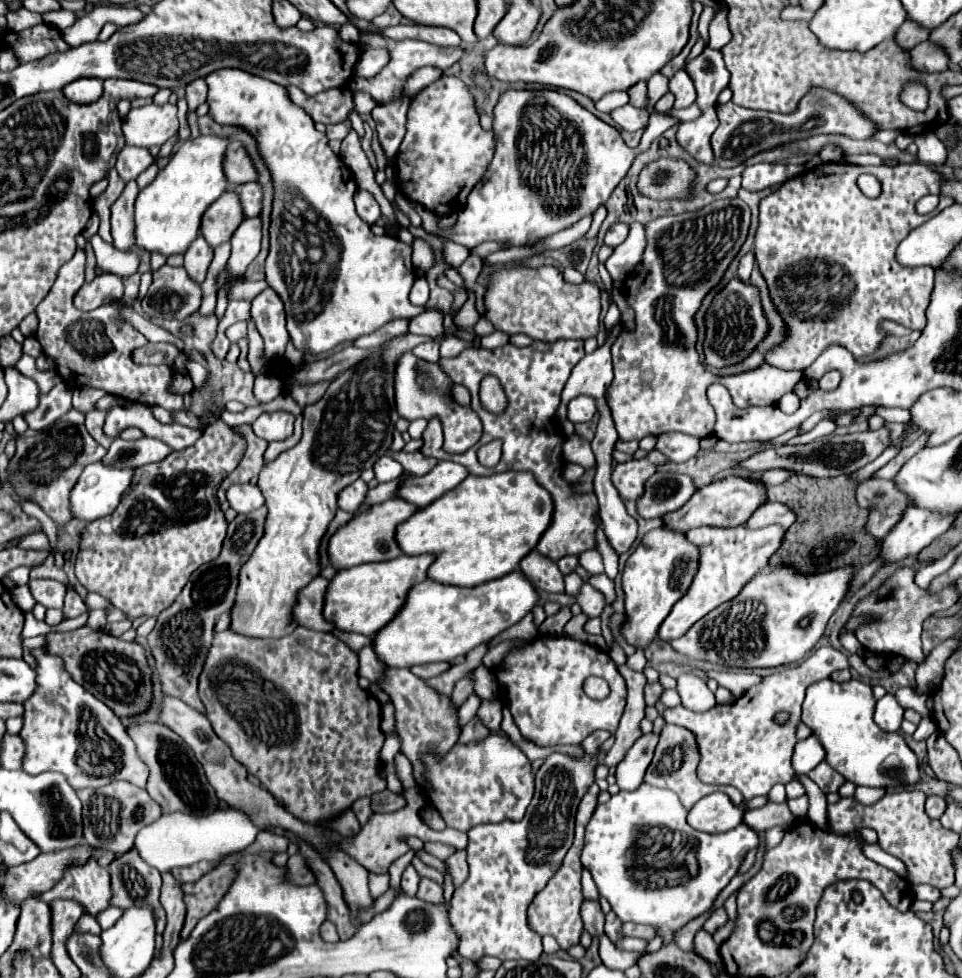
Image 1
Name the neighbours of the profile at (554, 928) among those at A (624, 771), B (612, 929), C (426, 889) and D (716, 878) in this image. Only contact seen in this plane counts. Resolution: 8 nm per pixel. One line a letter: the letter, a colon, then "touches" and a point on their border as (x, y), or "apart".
A: apart
B: apart
C: apart
D: touches (584, 837)

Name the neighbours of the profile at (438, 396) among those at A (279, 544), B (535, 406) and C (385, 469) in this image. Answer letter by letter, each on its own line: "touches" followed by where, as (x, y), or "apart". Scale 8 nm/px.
A: touches (393, 383)
B: touches (468, 447)
C: apart

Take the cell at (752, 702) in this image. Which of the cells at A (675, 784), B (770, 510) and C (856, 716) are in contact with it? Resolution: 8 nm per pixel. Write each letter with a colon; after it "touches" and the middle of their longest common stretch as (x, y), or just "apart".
A: touches (700, 759)
B: apart
C: touches (805, 694)

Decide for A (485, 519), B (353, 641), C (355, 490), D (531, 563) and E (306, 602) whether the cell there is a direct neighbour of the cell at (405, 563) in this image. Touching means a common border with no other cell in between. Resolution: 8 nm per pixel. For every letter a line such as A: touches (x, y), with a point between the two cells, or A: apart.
A: touches (424, 553)
B: touches (353, 632)
C: apart
D: apart
E: touches (323, 607)

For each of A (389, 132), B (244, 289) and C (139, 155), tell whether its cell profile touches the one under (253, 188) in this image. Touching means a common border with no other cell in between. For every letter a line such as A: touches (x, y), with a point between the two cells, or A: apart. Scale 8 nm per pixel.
A: apart
B: apart
C: apart

